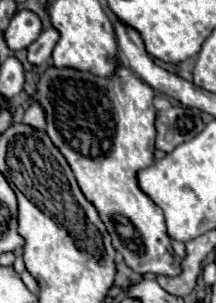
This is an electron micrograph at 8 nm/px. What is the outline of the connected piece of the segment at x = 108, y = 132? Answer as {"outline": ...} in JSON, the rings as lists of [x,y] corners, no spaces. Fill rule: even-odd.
{"outline":[[[48,63],[36,83],[36,101],[46,115],[48,137],[66,157],[84,197],[98,209],[124,261],[138,275],[178,275],[180,263],[166,235],[164,215],[136,183],[136,173],[154,161],[154,89],[124,65],[116,65],[110,77],[98,77],[88,71],[58,69]],[[120,217],[126,217],[136,229],[142,243],[138,251],[130,251],[122,241],[116,229]]]}

